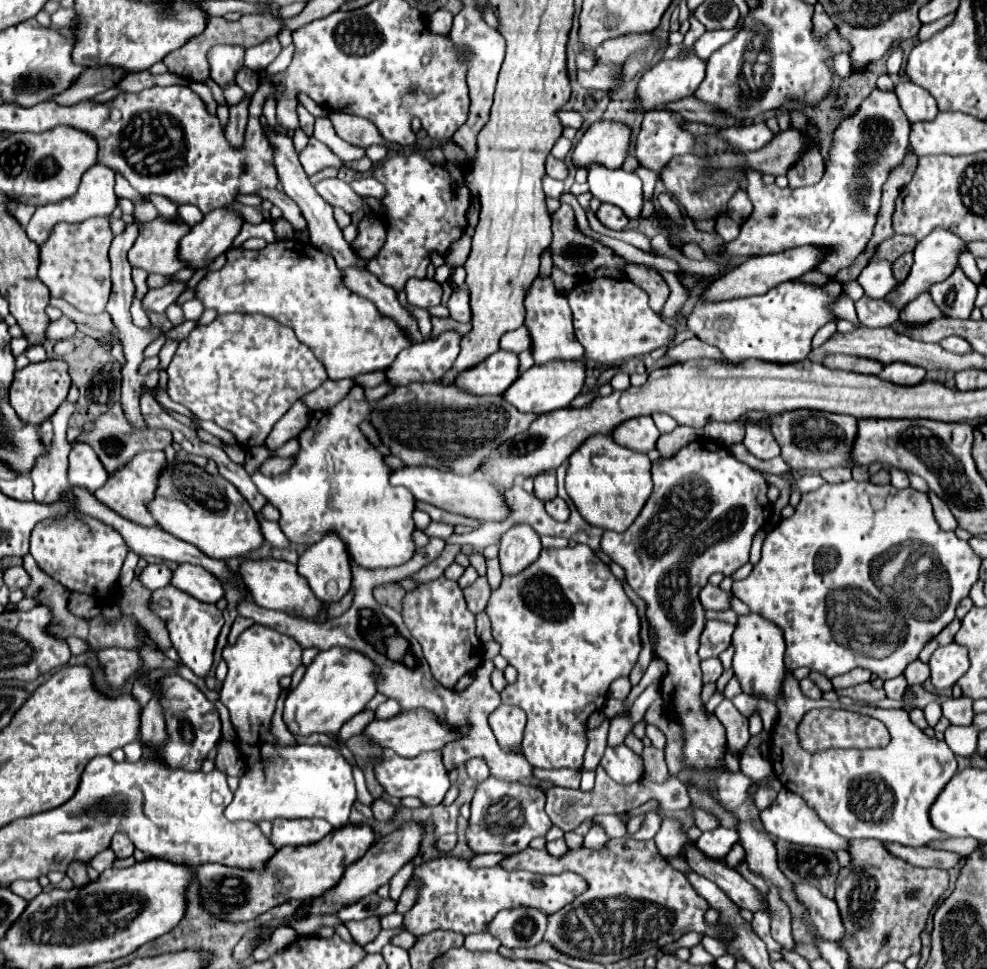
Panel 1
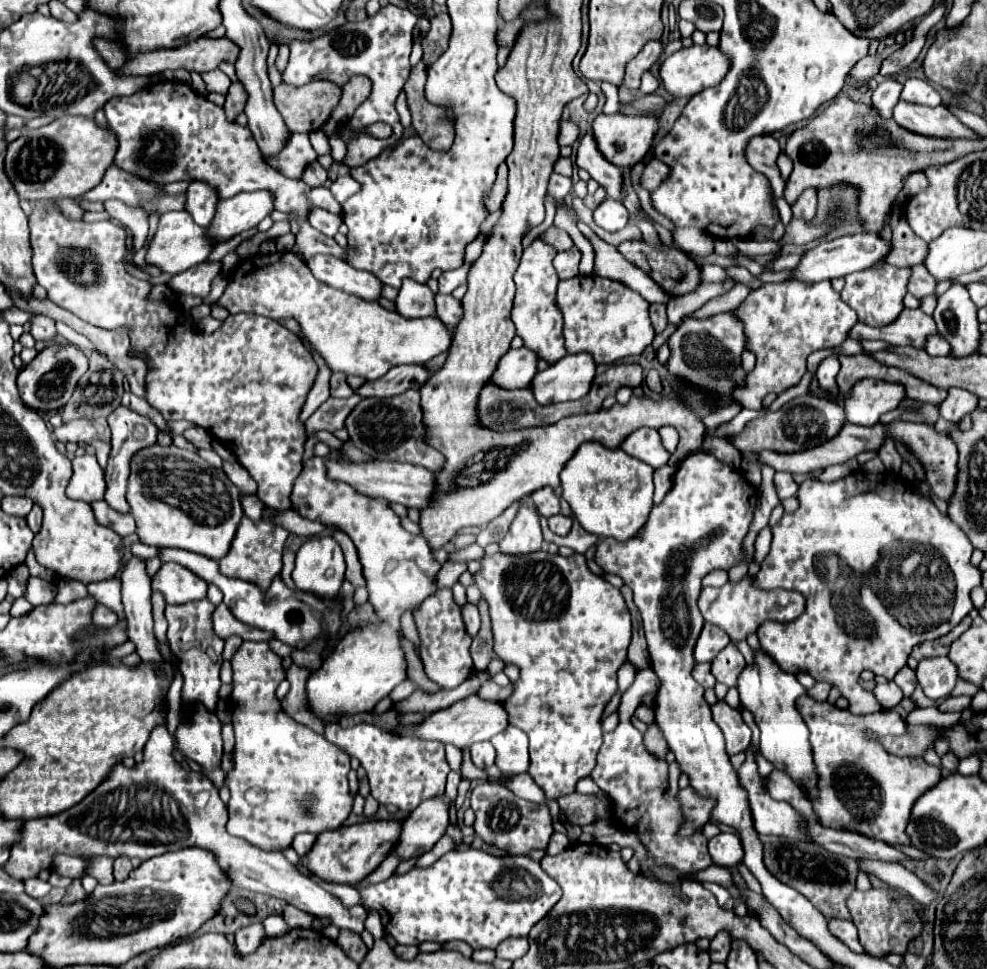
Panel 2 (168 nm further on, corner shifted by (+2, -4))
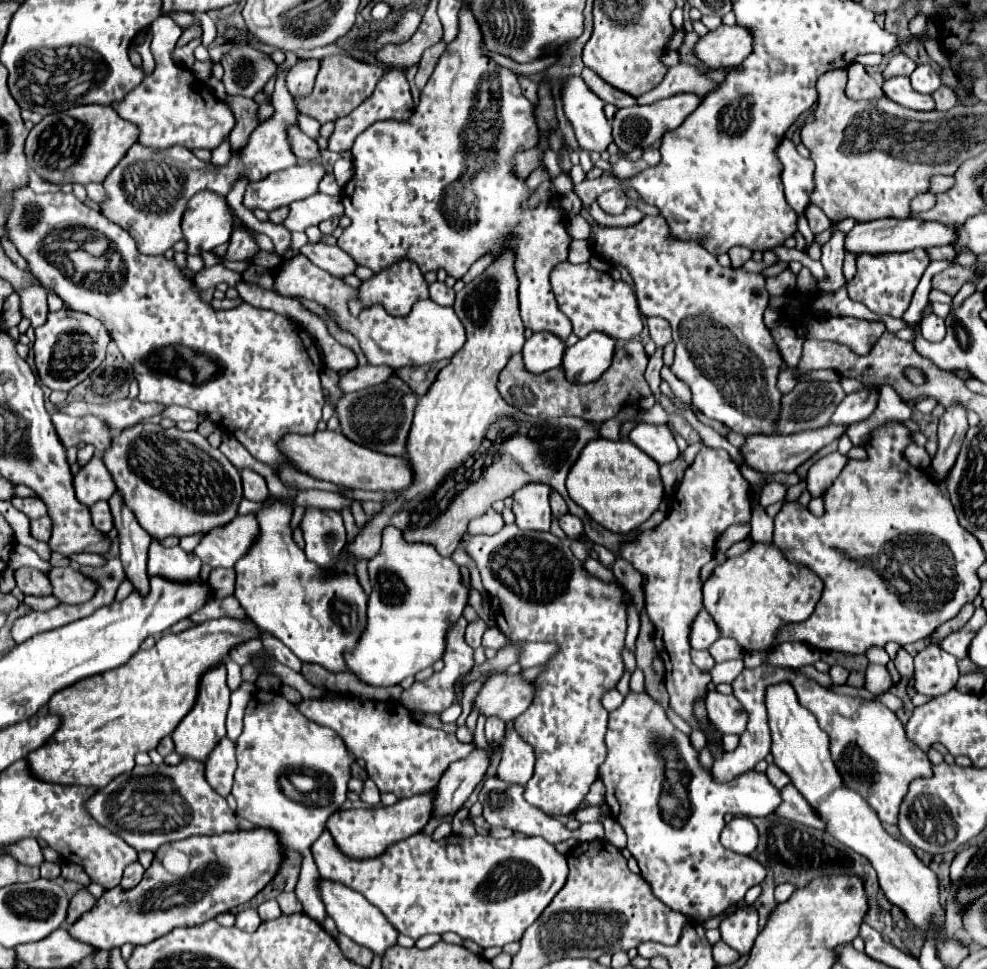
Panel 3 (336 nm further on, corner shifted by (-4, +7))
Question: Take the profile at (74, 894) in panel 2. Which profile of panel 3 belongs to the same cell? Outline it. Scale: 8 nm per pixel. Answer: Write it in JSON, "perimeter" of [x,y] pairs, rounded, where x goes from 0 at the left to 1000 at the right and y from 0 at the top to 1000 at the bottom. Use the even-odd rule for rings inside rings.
{"perimeter":[[[83,918],[79,921],[75,927],[73,927],[73,933],[71,933],[71,939],[69,939],[69,949],[67,949],[67,956],[73,956],[77,947],[81,947],[85,941],[93,939],[93,935],[97,933],[97,927],[89,921],[89,918]]]}

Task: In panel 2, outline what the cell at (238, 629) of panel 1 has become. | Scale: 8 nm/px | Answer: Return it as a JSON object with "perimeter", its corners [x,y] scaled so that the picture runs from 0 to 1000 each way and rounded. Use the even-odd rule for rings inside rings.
{"perimeter":[[[239,655],[234,656],[230,660],[228,660],[227,670],[225,673],[226,681],[234,681],[235,677],[241,671],[245,663],[246,659]]]}

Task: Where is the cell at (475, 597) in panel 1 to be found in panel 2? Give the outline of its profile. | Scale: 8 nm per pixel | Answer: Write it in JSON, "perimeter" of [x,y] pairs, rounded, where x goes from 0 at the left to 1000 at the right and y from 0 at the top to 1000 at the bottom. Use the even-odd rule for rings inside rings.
{"perimeter":[[[472,622],[468,626],[468,637],[470,637],[470,643],[472,643],[472,651],[480,657],[486,649],[486,633],[484,633],[484,626],[478,624],[478,622]]]}

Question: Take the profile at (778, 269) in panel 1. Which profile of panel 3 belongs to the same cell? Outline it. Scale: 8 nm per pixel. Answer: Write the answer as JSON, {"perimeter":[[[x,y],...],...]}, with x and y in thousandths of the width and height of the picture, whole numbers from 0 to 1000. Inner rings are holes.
{"perimeter":[[[894,225],[883,229],[873,229],[857,241],[857,258],[871,260],[920,260],[926,256],[946,256],[967,252],[971,246],[971,235],[958,233],[954,229],[938,229],[930,225]]]}

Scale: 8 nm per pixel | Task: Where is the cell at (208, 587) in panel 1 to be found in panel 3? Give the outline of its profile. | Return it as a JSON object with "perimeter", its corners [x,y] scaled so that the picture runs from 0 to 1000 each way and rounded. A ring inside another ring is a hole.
{"perimeter":[[[154,555],[150,568],[150,592],[166,594],[170,599],[203,599],[203,576],[197,570],[186,570],[182,563],[166,566],[162,557]]]}

